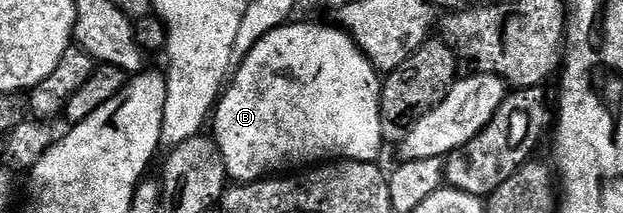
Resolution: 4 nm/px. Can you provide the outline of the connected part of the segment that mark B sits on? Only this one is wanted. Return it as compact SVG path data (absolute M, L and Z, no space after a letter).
M299 21L277 26L249 51L243 62L237 65L229 84L224 88L218 105L215 106L213 114L213 125L215 121L215 133L213 140L215 146L221 151L223 162L227 168L228 178L235 183L246 183L249 181L261 181L268 175L279 175L284 171L295 171L300 167L310 166L312 163L323 163L328 159L342 159L344 161L370 161L376 160L385 142L381 135L381 111L379 110L379 91L381 88L380 74L376 73L369 59L357 47L357 43L342 27L331 25L314 25L311 21Z

